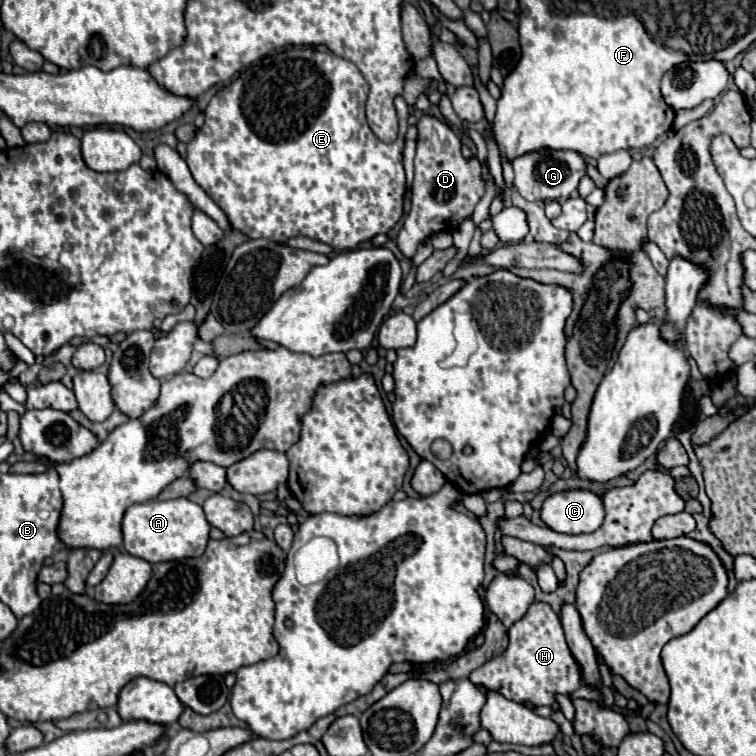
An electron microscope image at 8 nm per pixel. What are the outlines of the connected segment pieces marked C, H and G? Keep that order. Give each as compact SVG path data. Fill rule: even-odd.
M560 491L544 499L540 517L558 533L592 533L604 521L604 505L602 499L590 491Z
M532 603L528 613L510 627L510 645L504 655L494 657L470 673L474 685L502 693L506 699L526 705L552 705L556 695L570 695L582 685L580 669L570 655L560 617L546 603Z
M538 151L516 157L512 161L516 179L514 185L518 193L528 201L552 201L552 199L568 199L572 191L576 191L582 177L586 177L586 159L576 151Z

